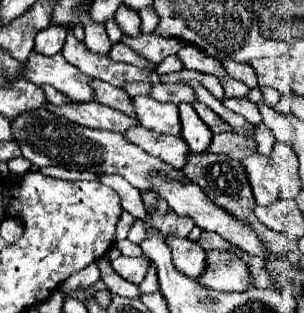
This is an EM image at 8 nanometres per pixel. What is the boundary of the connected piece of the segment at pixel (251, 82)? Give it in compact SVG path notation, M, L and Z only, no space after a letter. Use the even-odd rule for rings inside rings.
M229 59L221 61L221 65L223 65L223 69L227 71L229 77L233 77L237 81L243 81L251 89L257 87L257 75L255 75L255 71L249 65L245 65L245 63L233 63Z

